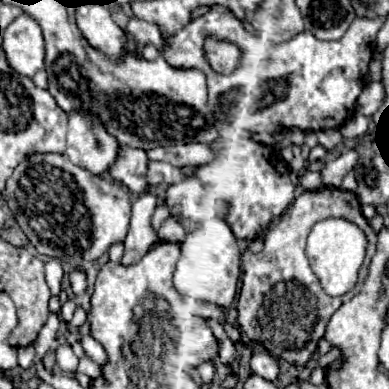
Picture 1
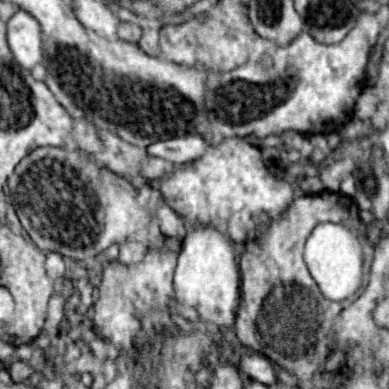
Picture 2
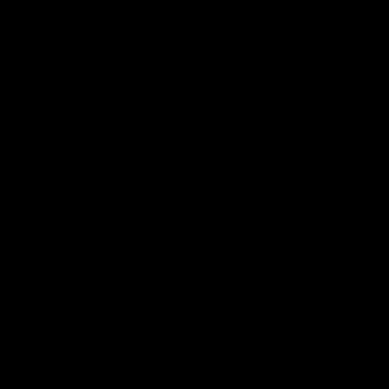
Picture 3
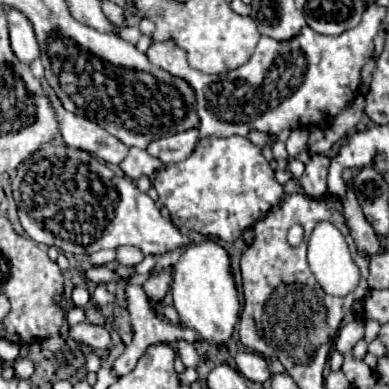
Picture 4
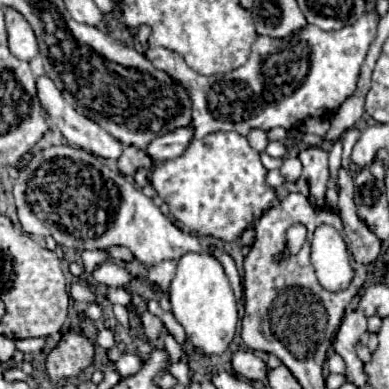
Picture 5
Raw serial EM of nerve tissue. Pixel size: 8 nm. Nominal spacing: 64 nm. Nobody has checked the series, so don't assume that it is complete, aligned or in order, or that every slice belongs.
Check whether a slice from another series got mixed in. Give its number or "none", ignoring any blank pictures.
none

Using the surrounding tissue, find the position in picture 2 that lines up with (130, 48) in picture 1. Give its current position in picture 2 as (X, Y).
(131, 43)

